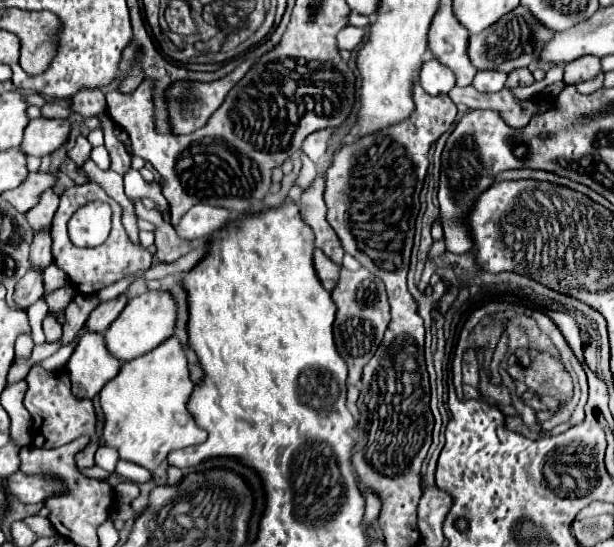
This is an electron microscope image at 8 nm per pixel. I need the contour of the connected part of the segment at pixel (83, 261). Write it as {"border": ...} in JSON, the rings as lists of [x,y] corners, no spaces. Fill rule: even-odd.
{"border":[[[87,181],[82,185],[75,185],[71,189],[67,189],[63,195],[61,195],[61,205],[53,217],[53,225],[51,225],[51,237],[53,237],[53,245],[51,245],[51,255],[53,255],[53,263],[63,269],[69,277],[69,283],[83,295],[95,295],[99,289],[123,279],[123,277],[129,277],[131,273],[137,273],[137,271],[145,271],[151,267],[151,261],[153,261],[153,255],[147,253],[145,249],[141,247],[135,247],[127,233],[125,233],[125,227],[121,223],[121,217],[123,217],[123,209],[117,201],[113,201],[105,191],[103,187],[99,187],[97,183]],[[93,201],[103,201],[111,207],[113,211],[113,229],[107,237],[107,241],[99,247],[93,247],[93,249],[83,249],[83,247],[75,247],[69,239],[69,233],[67,233],[67,223],[71,219],[71,215],[85,207],[87,203],[93,203]]]}

